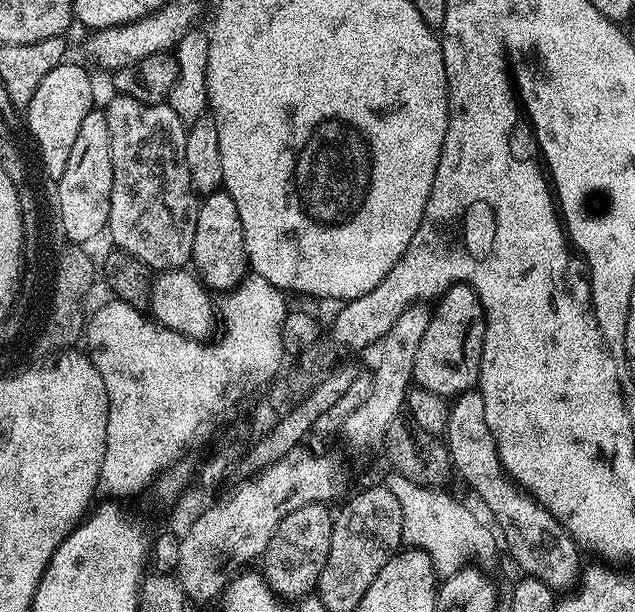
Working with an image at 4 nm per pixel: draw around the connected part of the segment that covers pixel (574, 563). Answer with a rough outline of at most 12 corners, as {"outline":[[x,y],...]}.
{"outline":[[479,391],[451,402],[446,444],[503,548],[553,591],[582,577],[576,540],[504,472]]}

